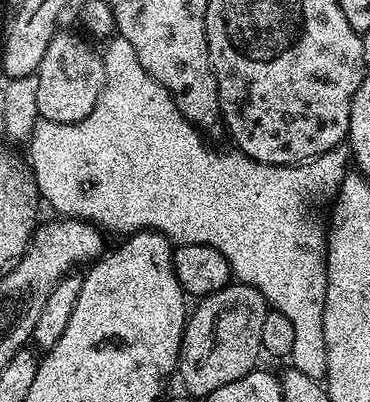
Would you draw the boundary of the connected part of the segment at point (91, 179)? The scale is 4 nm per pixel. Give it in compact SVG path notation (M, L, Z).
M119 35L113 36L107 42L108 45L102 49L104 59L104 86L102 95L98 95L98 103L94 103L94 111L86 115L78 123L50 123L49 121L38 120L32 131L32 136L26 142L27 160L32 167L32 174L38 183L38 191L45 202L48 201L57 209L59 216L64 219L79 219L88 221L101 231L112 233L128 233L127 235L136 235L141 231L155 231L161 233L163 237L176 245L189 245L190 243L202 243L214 247L214 251L222 251L226 255L226 263L230 263L233 278L241 285L249 285L257 289L261 295L268 300L269 306L275 312L286 315L290 319L291 325L294 326L294 351L290 358L291 368L302 371L302 375L310 375L317 379L327 378L326 371L326 339L324 338L324 308L326 307L326 225L320 222L316 215L316 204L319 201L325 203L331 202L335 198L336 192L340 189L340 184L344 176L350 172L350 166L353 164L352 150L347 144L334 147L322 155L318 155L313 161L306 161L303 165L267 165L252 161L245 157L239 151L232 153L219 153L216 149L211 149L203 141L201 130L191 125L178 111L174 99L138 63L138 55L134 55L134 47L130 47L130 39Z

